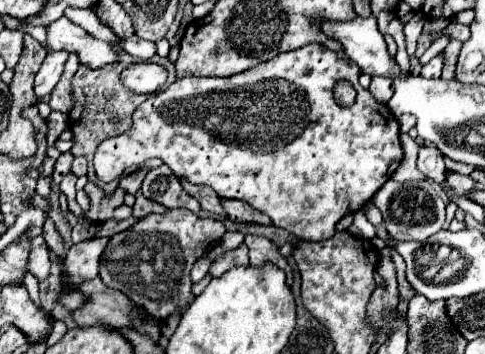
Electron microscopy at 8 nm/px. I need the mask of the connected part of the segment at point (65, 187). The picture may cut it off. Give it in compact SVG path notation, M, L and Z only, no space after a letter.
M69 172L61 182L61 192L69 198L69 208L79 216L81 208L79 208L79 204L75 204L75 182L77 182L77 176L73 172Z

